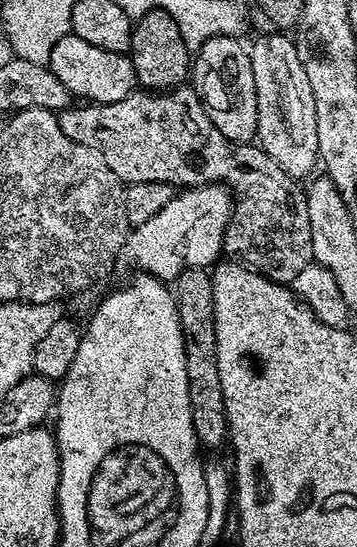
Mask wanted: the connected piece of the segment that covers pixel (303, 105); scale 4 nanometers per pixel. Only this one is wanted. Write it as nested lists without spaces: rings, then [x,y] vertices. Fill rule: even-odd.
[[[272,33],[264,35],[256,44],[251,44],[250,54],[254,69],[254,89],[258,93],[258,129],[256,139],[264,152],[293,179],[303,180],[303,175],[311,176],[312,170],[318,167],[320,150],[318,149],[318,117],[314,109],[314,93],[310,93],[310,81],[306,77],[304,59],[300,51],[287,39],[287,34]]]

